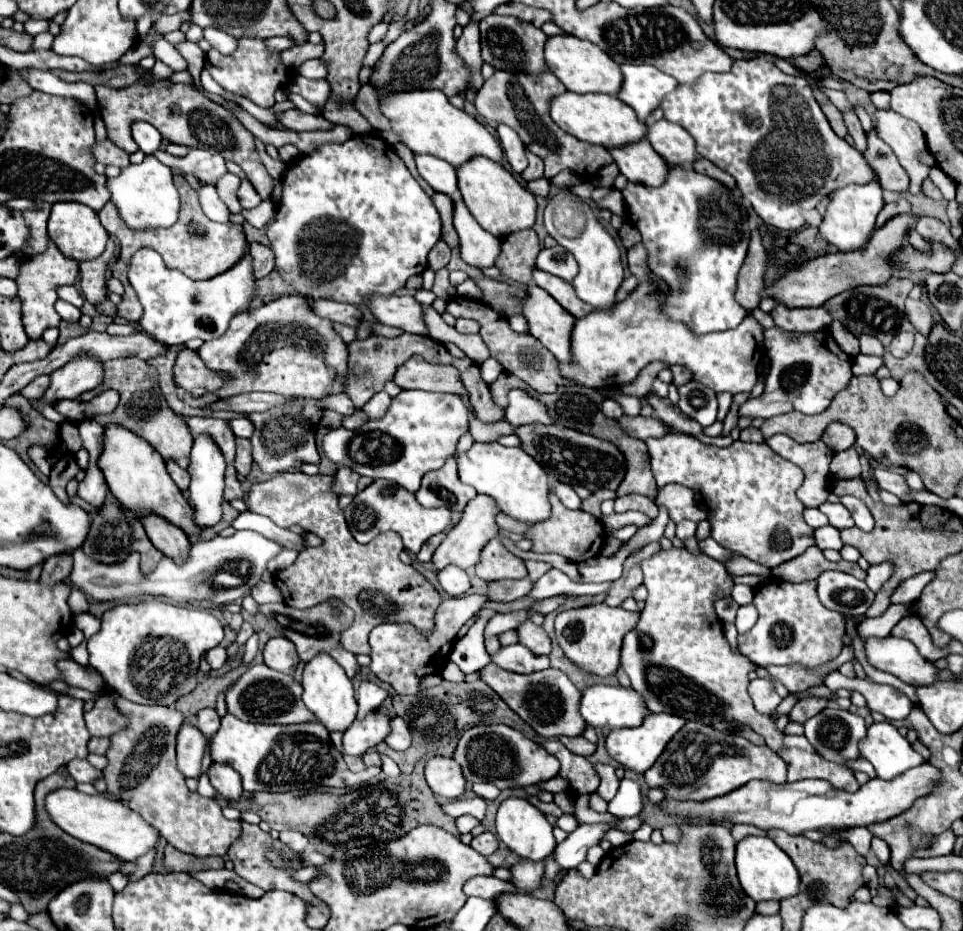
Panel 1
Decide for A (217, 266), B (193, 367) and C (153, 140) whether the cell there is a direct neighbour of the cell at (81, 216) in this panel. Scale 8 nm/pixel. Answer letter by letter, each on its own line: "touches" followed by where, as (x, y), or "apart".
A: touches (102, 226)
B: apart
C: apart

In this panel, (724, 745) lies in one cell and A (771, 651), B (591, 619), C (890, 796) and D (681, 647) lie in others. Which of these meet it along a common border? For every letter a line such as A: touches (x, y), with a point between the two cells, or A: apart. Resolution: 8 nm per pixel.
A: apart
B: apart
C: touches (728, 792)
D: touches (699, 722)

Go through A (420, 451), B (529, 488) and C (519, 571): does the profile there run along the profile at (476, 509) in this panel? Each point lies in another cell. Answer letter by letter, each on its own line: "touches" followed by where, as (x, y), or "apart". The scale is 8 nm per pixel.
A: apart
B: touches (490, 497)
C: touches (482, 548)

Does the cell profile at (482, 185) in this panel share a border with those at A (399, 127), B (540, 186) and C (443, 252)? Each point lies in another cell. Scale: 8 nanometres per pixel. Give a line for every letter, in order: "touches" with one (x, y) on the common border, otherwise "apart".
A: touches (479, 155)
B: touches (529, 190)
C: apart

